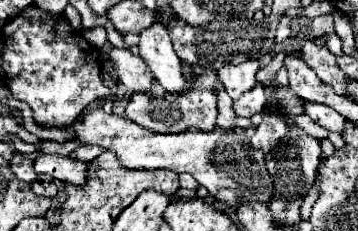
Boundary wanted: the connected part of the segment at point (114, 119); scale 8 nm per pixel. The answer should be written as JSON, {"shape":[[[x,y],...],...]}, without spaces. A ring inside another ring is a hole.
{"shape":[[[101,108],[85,112],[73,126],[67,126],[75,134],[73,142],[77,144],[93,144],[101,146],[113,154],[125,168],[167,168],[173,172],[189,172],[199,186],[205,186],[211,196],[225,202],[227,206],[237,206],[237,190],[241,188],[243,200],[259,200],[269,202],[271,198],[271,176],[265,168],[265,156],[259,150],[253,150],[249,144],[249,136],[243,128],[223,130],[215,128],[211,132],[201,130],[187,130],[181,134],[159,134],[149,132],[129,118],[121,118],[117,114],[107,114]]]}

